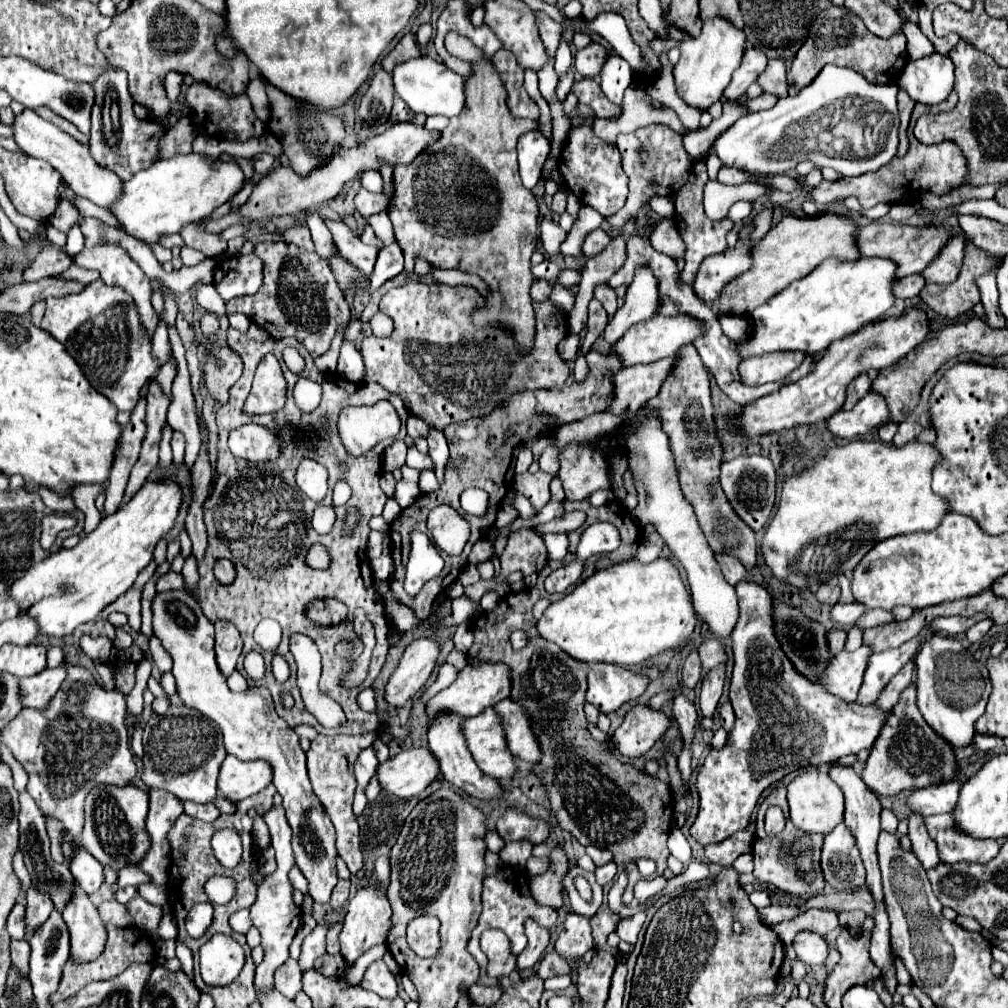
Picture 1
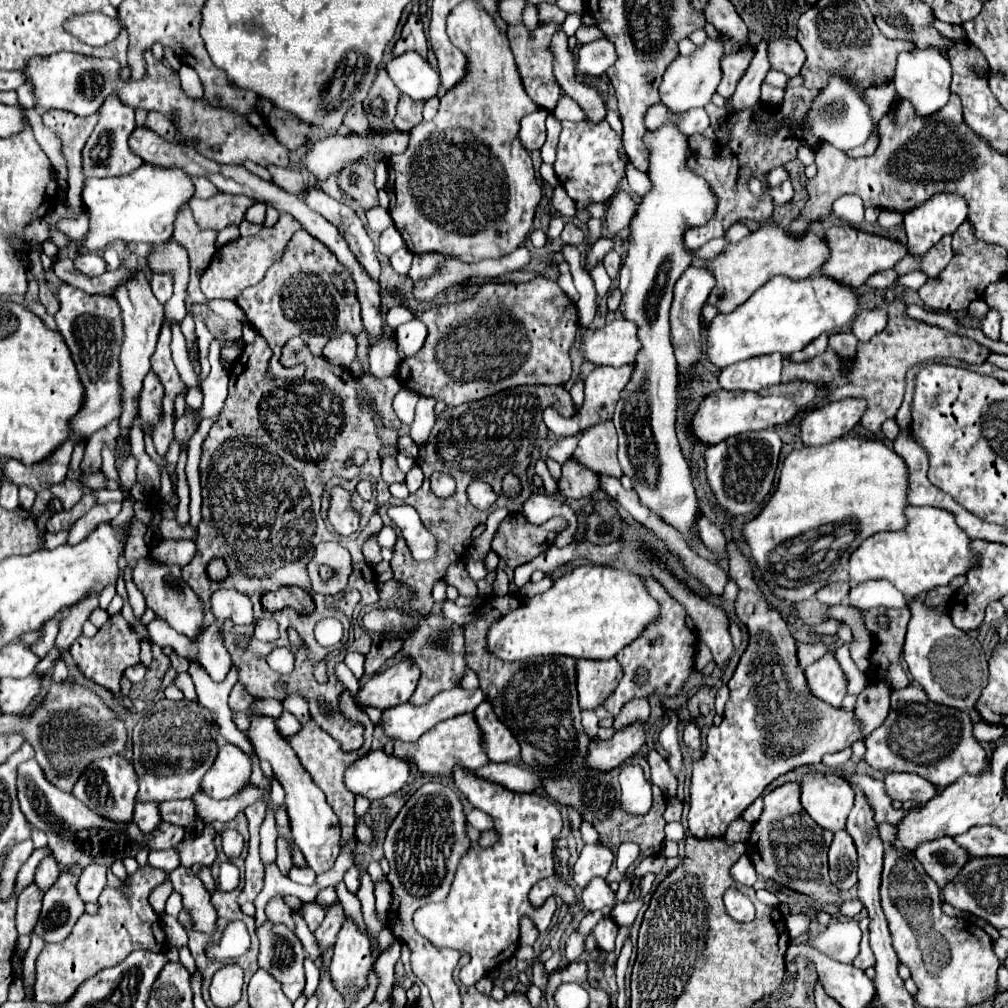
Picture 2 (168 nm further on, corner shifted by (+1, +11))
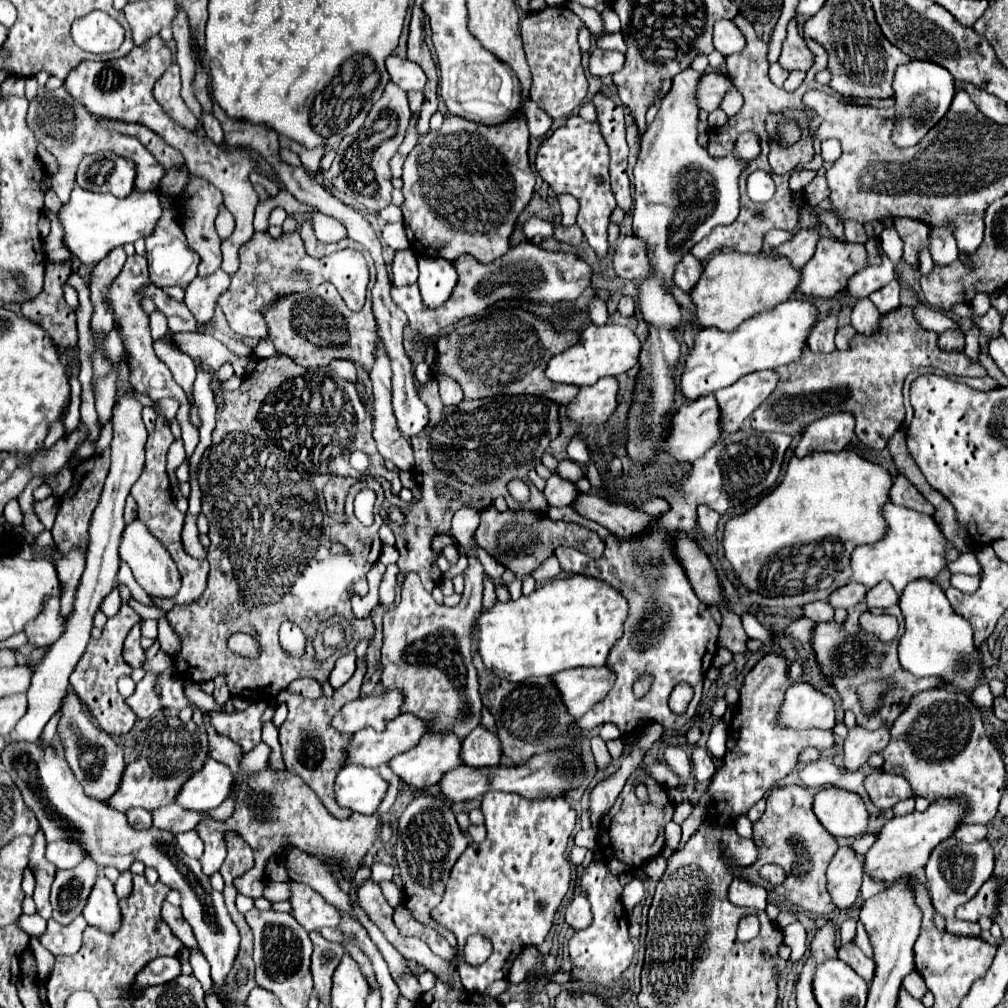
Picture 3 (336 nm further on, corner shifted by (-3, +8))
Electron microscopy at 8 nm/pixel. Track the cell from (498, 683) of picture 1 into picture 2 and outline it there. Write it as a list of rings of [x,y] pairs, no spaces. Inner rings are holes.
[[[451,688],[447,692],[439,692],[439,696],[435,696],[435,700],[431,700],[431,704],[425,706],[413,706],[413,704],[401,704],[401,706],[393,706],[389,710],[383,710],[381,714],[381,726],[383,732],[389,740],[401,740],[401,742],[415,742],[419,740],[429,728],[433,728],[435,724],[453,718],[457,714],[465,714],[465,712],[473,712],[479,704],[483,702],[483,692],[481,690],[465,690],[465,688]]]

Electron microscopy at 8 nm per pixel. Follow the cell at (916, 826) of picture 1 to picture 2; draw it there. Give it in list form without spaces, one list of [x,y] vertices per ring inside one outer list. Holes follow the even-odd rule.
[[[939,838],[927,844],[921,844],[915,850],[915,858],[923,864],[929,878],[933,878],[943,890],[949,882],[953,882],[959,874],[959,870],[967,864],[971,858],[963,846],[955,844],[953,838]]]

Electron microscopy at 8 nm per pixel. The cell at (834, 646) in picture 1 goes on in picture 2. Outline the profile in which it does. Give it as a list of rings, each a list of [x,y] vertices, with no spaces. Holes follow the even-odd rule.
[[[801,644],[797,648],[797,658],[801,668],[805,670],[809,664],[813,664],[815,660],[819,660],[821,656],[827,654],[827,646],[825,644]]]

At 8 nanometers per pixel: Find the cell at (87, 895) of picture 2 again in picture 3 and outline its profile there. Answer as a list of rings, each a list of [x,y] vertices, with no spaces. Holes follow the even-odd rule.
[[[99,873],[95,879],[95,887],[91,889],[91,895],[87,899],[83,917],[89,925],[95,925],[105,933],[115,933],[121,925],[121,913],[113,883],[103,873]]]

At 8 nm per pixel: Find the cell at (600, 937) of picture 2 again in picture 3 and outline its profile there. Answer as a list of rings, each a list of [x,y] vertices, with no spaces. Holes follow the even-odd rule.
[[[593,859],[581,873],[579,881],[585,897],[591,903],[593,921],[587,929],[577,931],[569,941],[569,955],[571,955],[571,979],[595,981],[599,986],[612,988],[615,981],[621,981],[623,971],[629,967],[633,957],[633,943],[627,933],[627,915],[621,905],[621,883],[613,877],[607,865],[599,859]]]

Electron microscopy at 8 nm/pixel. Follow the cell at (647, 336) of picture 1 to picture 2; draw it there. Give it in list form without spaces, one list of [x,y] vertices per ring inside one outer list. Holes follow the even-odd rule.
[[[613,320],[609,324],[605,324],[603,328],[597,330],[583,330],[581,334],[581,346],[579,346],[581,358],[583,362],[591,362],[593,366],[625,366],[625,364],[633,364],[635,362],[635,352],[639,352],[639,340],[637,340],[637,332],[635,332],[635,324],[631,324],[629,320]]]

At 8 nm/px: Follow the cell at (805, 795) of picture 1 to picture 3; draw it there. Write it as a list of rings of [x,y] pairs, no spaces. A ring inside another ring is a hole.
[[[839,787],[819,789],[813,811],[833,837],[857,837],[865,833],[869,825],[869,813],[863,799]]]

